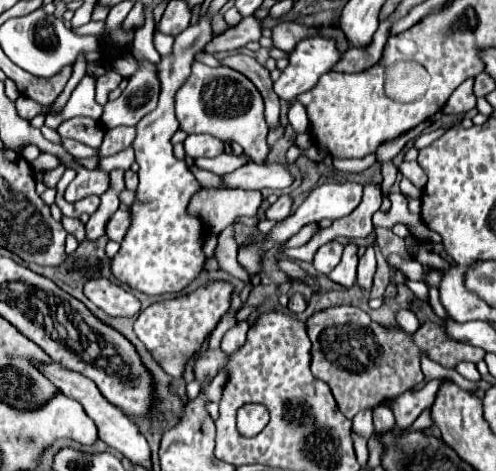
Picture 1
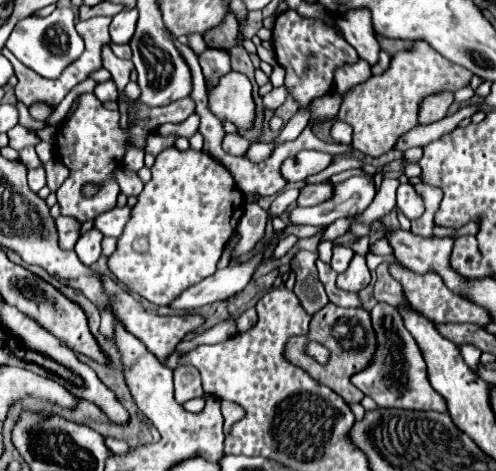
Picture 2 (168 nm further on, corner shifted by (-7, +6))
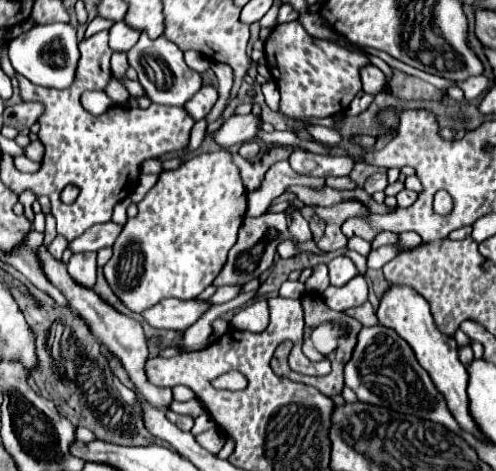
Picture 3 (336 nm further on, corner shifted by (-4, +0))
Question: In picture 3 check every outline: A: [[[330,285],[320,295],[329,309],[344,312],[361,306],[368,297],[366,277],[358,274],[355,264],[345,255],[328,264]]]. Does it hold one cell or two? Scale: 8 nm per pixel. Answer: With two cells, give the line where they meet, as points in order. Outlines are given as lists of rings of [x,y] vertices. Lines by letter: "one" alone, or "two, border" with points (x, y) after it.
A: two, border (358, 275), (351, 277), (342, 285), (330, 285)

